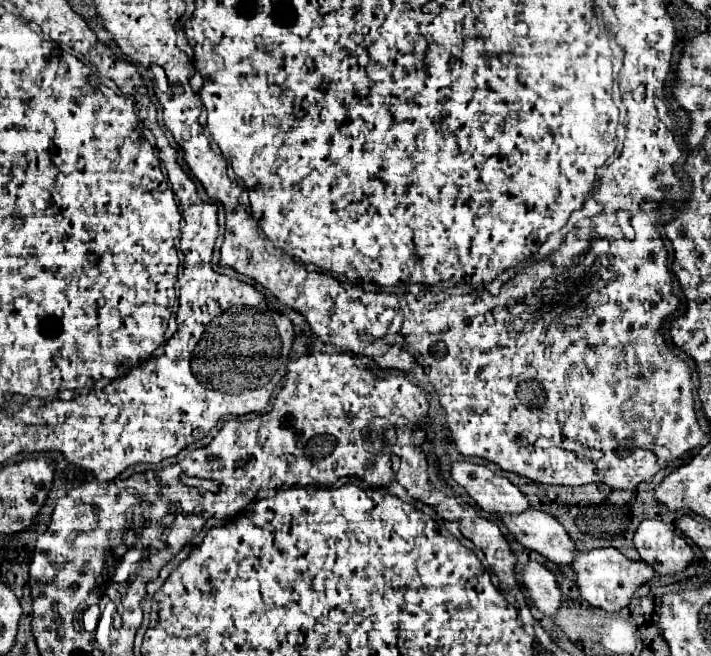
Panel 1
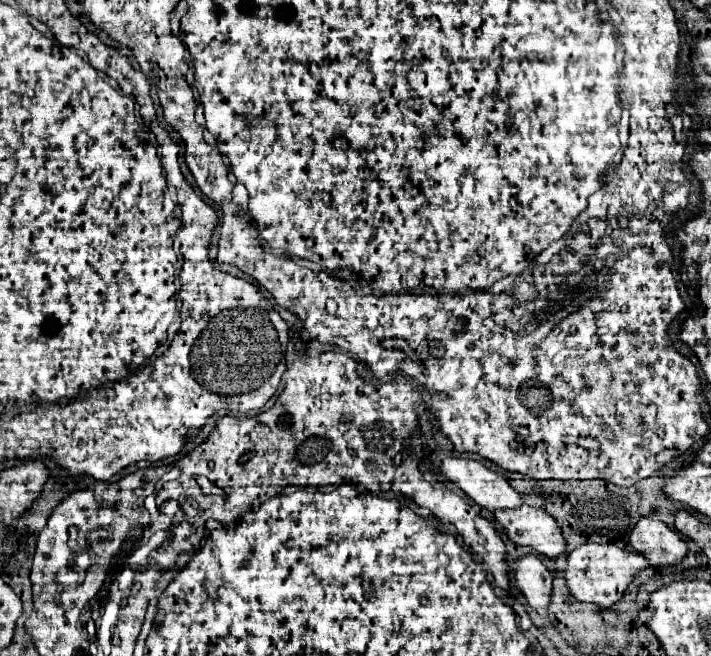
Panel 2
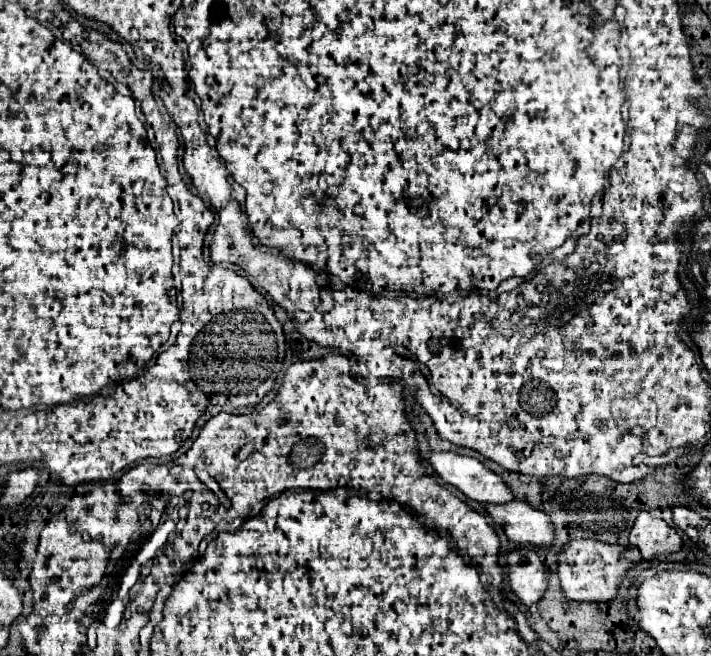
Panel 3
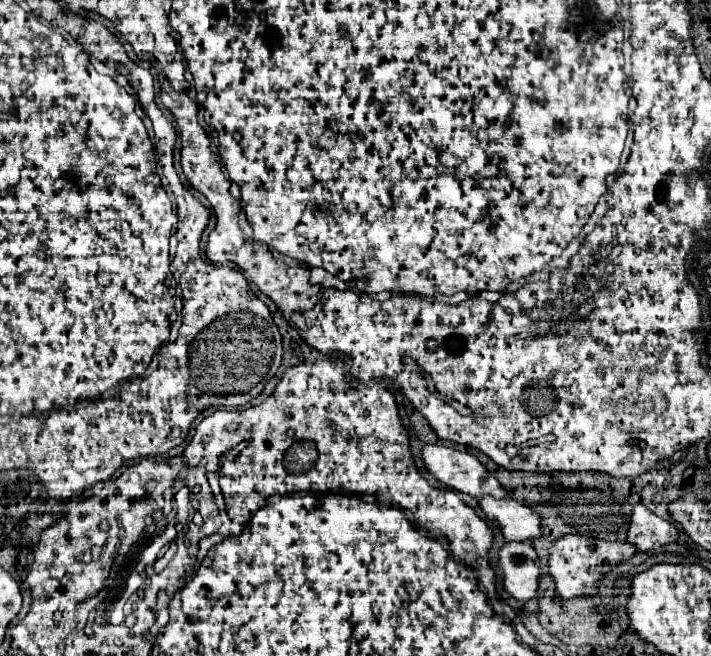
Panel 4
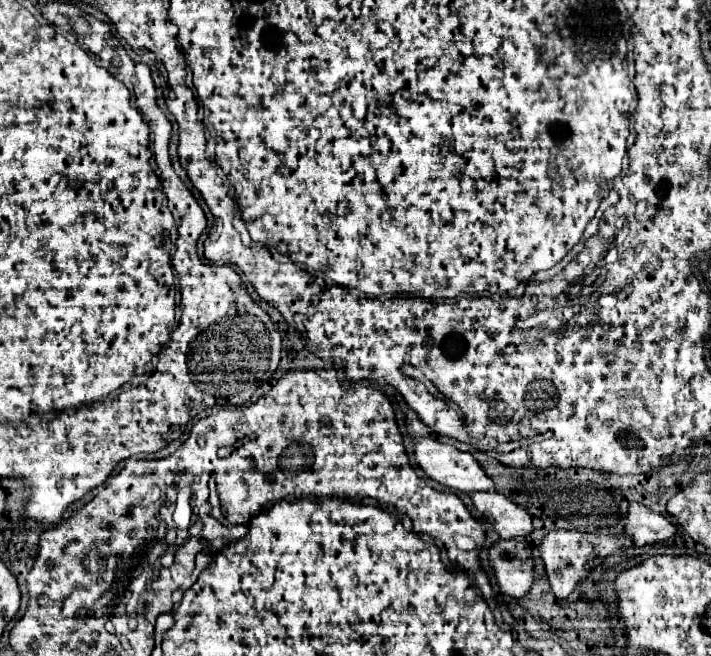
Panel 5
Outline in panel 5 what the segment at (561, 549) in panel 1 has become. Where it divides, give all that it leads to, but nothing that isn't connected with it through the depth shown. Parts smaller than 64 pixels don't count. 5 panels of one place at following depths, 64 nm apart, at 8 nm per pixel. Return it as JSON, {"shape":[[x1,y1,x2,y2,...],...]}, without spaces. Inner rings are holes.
{"shape":[[470,492,474,508,488,520,500,538,522,538,532,532,530,514,498,492]]}

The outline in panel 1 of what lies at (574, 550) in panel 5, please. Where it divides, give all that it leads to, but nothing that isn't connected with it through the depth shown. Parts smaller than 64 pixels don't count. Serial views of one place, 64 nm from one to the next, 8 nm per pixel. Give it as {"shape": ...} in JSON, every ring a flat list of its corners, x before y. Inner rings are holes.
{"shape":[[596,548,578,552,576,560,572,562,572,572,576,576,576,588,580,592,580,598,606,612,616,612,628,606,634,596,634,590,654,576,654,570,644,564,644,560,628,560,616,548]]}

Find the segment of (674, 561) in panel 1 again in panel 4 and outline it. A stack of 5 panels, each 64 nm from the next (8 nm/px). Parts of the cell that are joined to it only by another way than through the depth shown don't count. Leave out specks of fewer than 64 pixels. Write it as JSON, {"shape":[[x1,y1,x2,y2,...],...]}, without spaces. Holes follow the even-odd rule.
{"shape":[[636,504,632,510,632,516,630,516,628,540,638,550,646,552,646,550,656,550,662,544,678,540,678,530,672,522,658,518,646,506]]}

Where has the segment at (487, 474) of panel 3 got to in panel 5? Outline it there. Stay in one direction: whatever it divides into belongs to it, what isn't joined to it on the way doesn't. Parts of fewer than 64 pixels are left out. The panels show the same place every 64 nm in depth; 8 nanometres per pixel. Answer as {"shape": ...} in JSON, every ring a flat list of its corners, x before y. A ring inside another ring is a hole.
{"shape":[[418,438,414,444,414,456,418,466,426,472,428,478,432,478,434,482,448,486,452,490,460,490,460,492,474,492,474,490,494,490,494,482,484,474,484,470,480,468,480,464,472,458,470,452,460,452,458,448,450,446,450,444,442,444,434,438]]}

